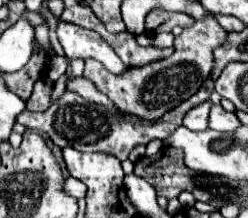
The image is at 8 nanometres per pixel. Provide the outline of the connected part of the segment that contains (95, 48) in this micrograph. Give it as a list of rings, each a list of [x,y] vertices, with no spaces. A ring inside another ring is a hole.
[[[58,20],[56,36],[64,48],[64,54],[70,60],[72,58],[82,58],[82,60],[94,58],[102,62],[112,74],[120,74],[126,70],[126,66],[116,56],[116,52],[112,52],[112,48],[104,44],[104,40],[100,40],[100,36],[92,30],[76,28],[76,24],[64,24],[62,20]]]

